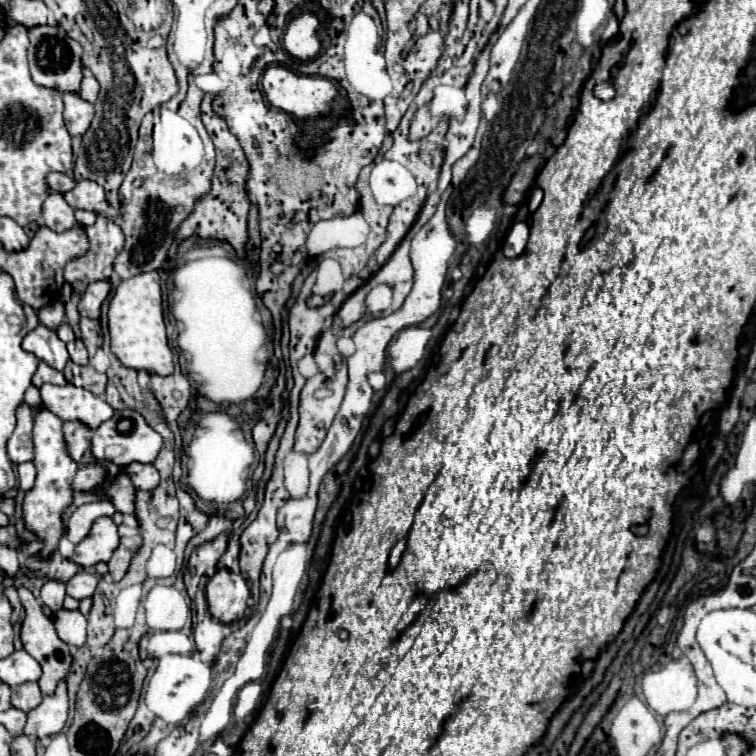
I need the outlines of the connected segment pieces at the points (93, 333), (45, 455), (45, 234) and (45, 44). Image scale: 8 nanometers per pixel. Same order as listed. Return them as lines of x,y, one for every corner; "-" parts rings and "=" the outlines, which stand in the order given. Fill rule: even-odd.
82,317
80,319
80,331
82,331
82,341
88,349
88,355
92,357
100,345
100,335
98,335
98,329
96,329
96,323
92,319
86,319
=
40,409
34,415
34,467
36,467
36,483
30,491
26,491
24,497
24,521
30,531
34,531
42,541
44,549
42,553
52,553
58,547
58,541
64,533
62,529
62,511
70,505
72,501
72,491
94,491
102,485
106,469
96,463
88,465
78,465
66,455
66,445
62,439
62,421
50,413
48,409
=
78,225
64,233
56,233
56,231
50,231
48,227
40,227
36,231
36,235
32,237
28,249
18,251
18,253
8,253
8,259
2,267
2,271
14,279
20,301
34,309
40,309
40,307
48,305
52,299
56,299
56,295
60,293
60,289
64,285
62,269
64,269
66,261
86,253
86,247
88,247
88,239
84,235
84,229
=
30,27
28,29
28,63
30,63
30,75
36,85
56,89
60,93
80,93
80,81
82,81
82,47
78,41
70,39
62,27

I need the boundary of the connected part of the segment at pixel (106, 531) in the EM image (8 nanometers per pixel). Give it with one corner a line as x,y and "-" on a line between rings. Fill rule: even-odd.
100,517
84,541
80,541
74,549
72,561
80,567
92,567
100,561
108,561
116,547
120,545
118,529
110,517

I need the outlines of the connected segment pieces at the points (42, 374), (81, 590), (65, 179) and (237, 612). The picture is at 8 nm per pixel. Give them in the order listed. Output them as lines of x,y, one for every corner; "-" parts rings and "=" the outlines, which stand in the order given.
40,363
40,365
38,365
38,371
36,371
36,373
34,373
34,377
32,377
32,385
40,389
44,383
66,385
66,379
64,379
64,375
62,375
60,371
54,371
54,369
52,369
52,367
48,367
46,363
=
80,571
80,573
76,573
76,575
66,583
66,593
72,595
74,599
86,599
86,597
92,597
94,591
96,591
98,581
100,581
100,577
98,577
96,573
=
50,173
46,181
54,193
68,193
76,185
76,181
66,173
=
221,568
206,585
210,613
222,623
234,623
245,617
250,589
240,570

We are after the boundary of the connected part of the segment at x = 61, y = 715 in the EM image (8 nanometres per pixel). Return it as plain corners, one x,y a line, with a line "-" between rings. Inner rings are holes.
66,677
58,683
54,695
44,697
42,703
28,713
28,723
24,735
34,735
38,739
56,735
62,731
68,719
68,687

